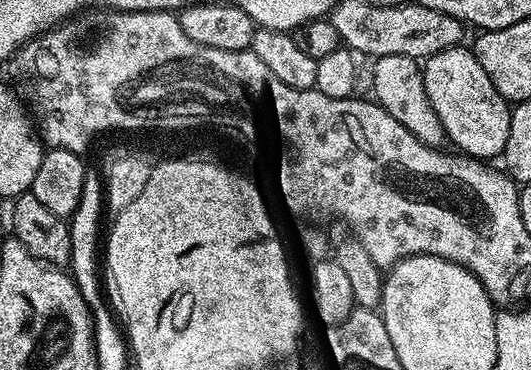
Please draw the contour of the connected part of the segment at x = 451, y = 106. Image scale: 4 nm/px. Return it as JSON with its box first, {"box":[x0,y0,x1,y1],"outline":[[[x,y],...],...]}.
{"box":[422,46,511,161],"outline":[[[469,46],[453,47],[436,53],[432,58],[425,60],[422,68],[422,76],[425,79],[425,89],[446,129],[449,142],[455,143],[461,154],[469,155],[472,159],[494,161],[501,156],[506,149],[508,133],[510,132],[511,104],[492,85],[492,77],[484,73],[484,65],[474,56]]]}

